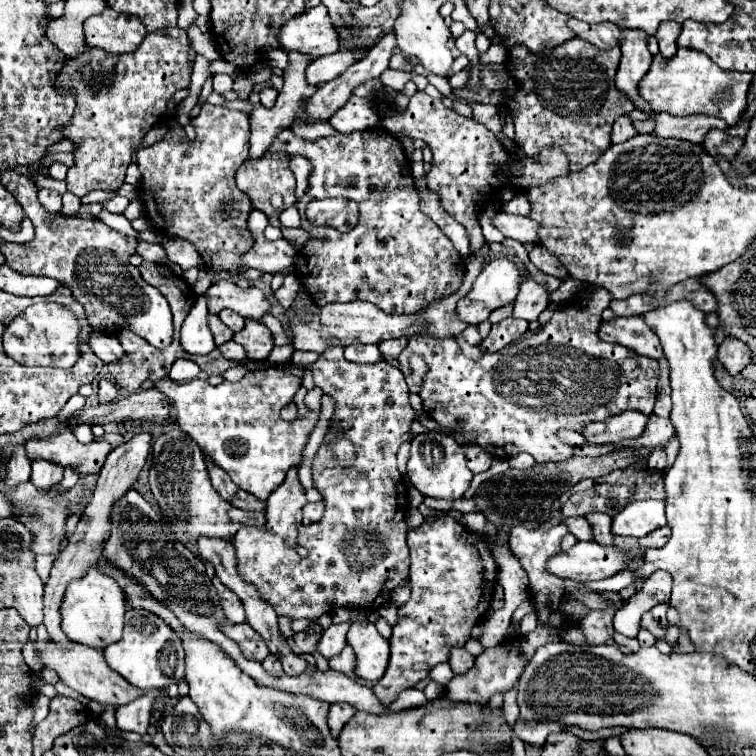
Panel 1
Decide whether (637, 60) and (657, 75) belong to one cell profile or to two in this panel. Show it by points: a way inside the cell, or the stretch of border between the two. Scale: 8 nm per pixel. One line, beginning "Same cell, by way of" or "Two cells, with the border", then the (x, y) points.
Two cells, with the border (653, 56), (648, 73), (638, 84), (640, 96), (648, 102), (650, 110), (653, 110), (653, 115)

